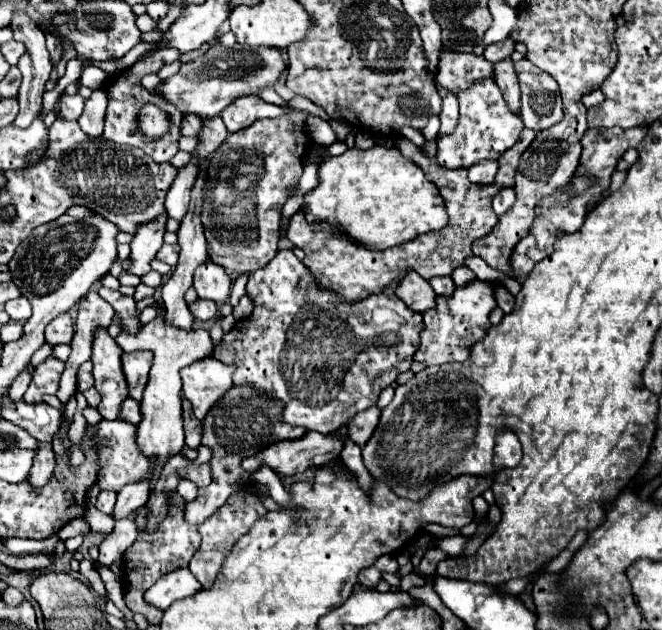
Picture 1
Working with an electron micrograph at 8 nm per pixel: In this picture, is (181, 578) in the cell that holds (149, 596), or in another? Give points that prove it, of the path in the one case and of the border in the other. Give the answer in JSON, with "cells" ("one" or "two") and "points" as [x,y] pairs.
{"cells":"one","points":[[162,587],[181,587]]}

